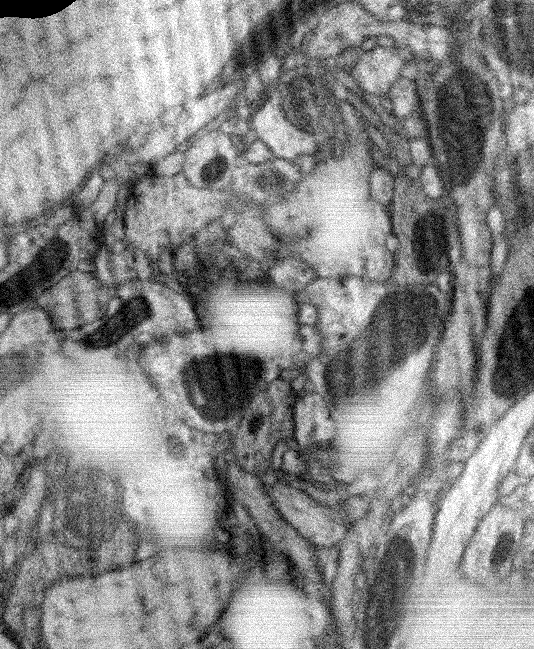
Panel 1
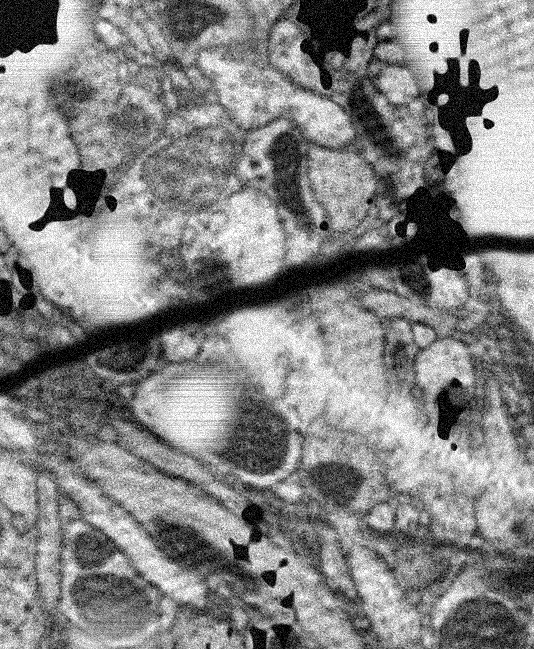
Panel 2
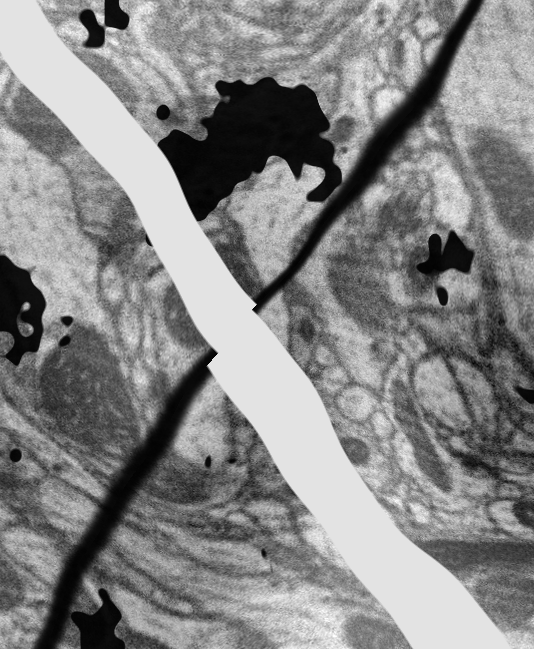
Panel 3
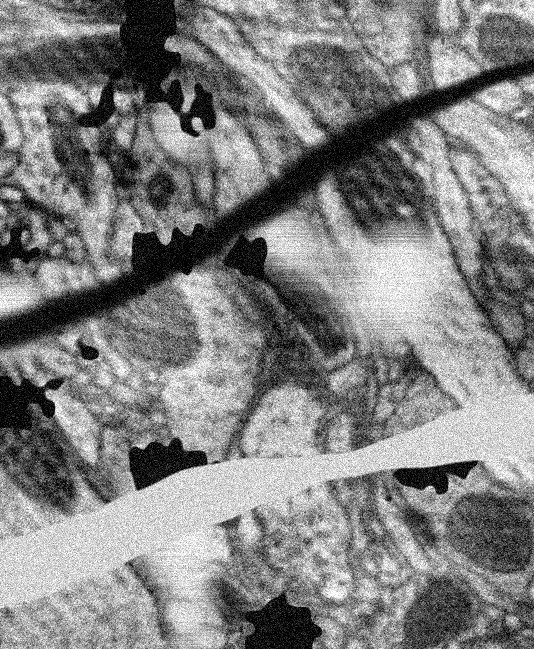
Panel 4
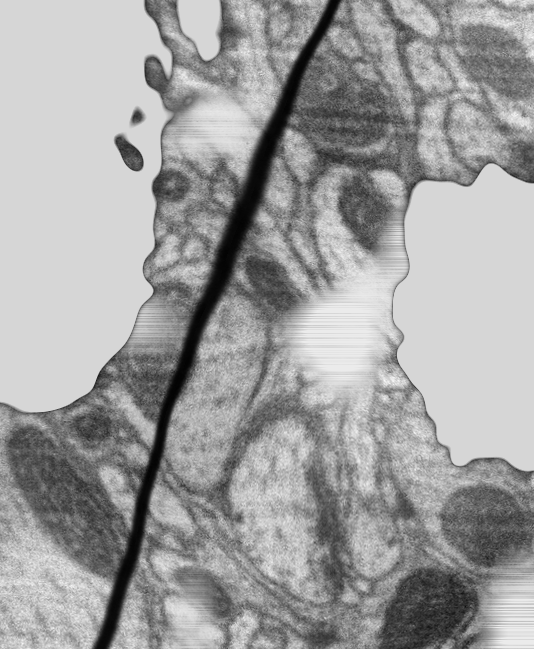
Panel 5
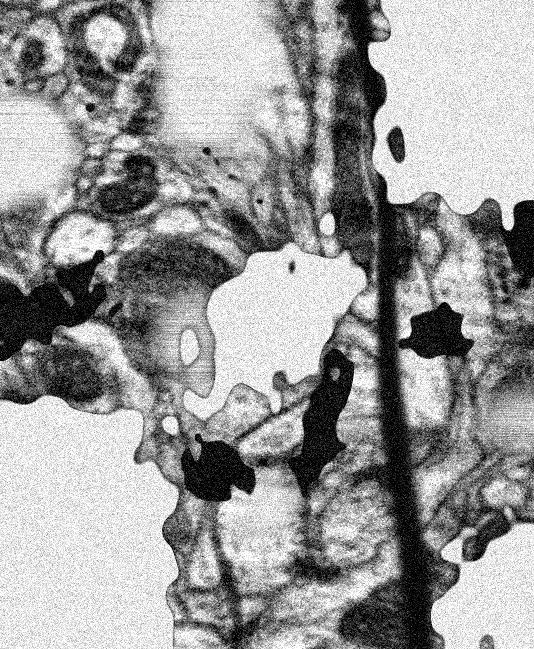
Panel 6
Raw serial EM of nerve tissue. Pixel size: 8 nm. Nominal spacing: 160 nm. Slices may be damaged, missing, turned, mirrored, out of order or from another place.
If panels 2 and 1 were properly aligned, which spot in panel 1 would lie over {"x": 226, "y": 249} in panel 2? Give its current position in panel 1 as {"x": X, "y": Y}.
{"x": 184, "y": 379}

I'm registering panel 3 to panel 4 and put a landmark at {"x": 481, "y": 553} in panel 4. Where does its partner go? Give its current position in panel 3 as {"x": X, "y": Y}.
{"x": 108, "y": 76}

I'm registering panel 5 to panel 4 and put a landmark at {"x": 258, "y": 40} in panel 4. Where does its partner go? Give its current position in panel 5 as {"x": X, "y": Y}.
{"x": 275, "y": 64}

